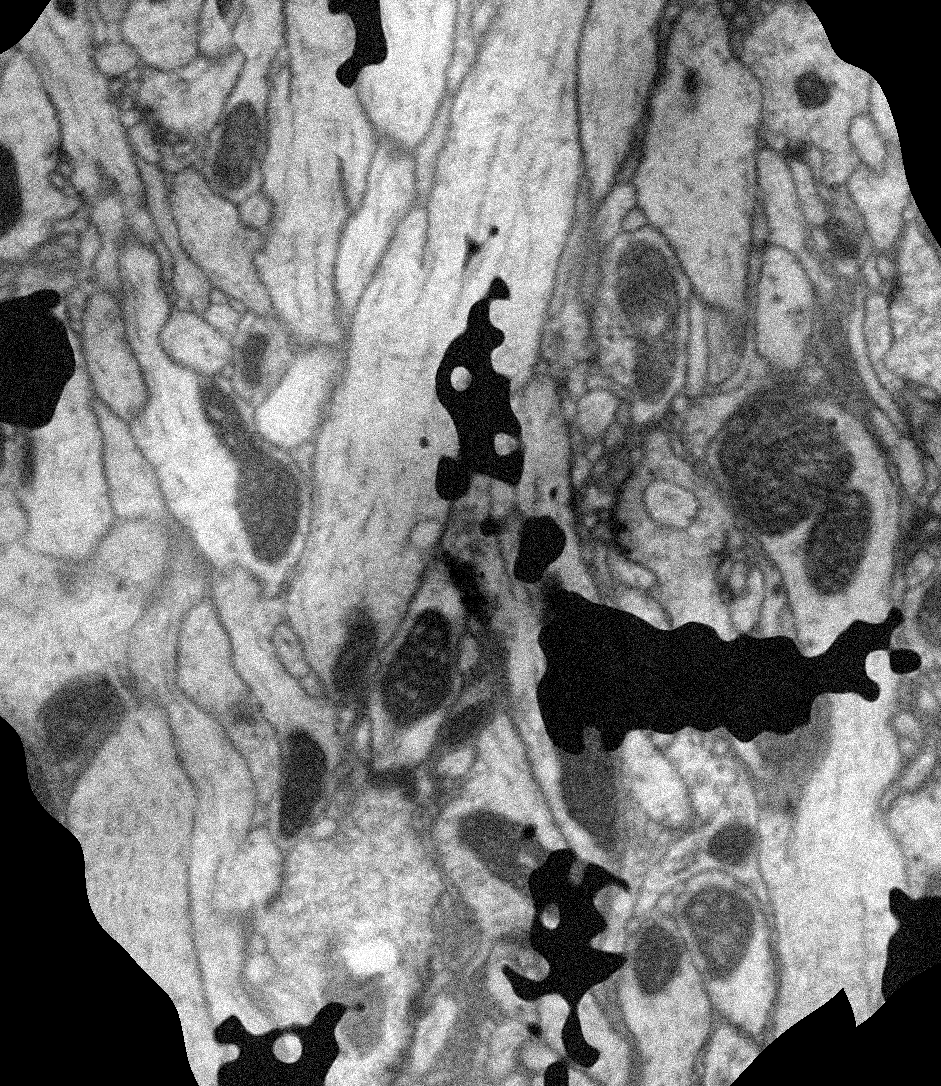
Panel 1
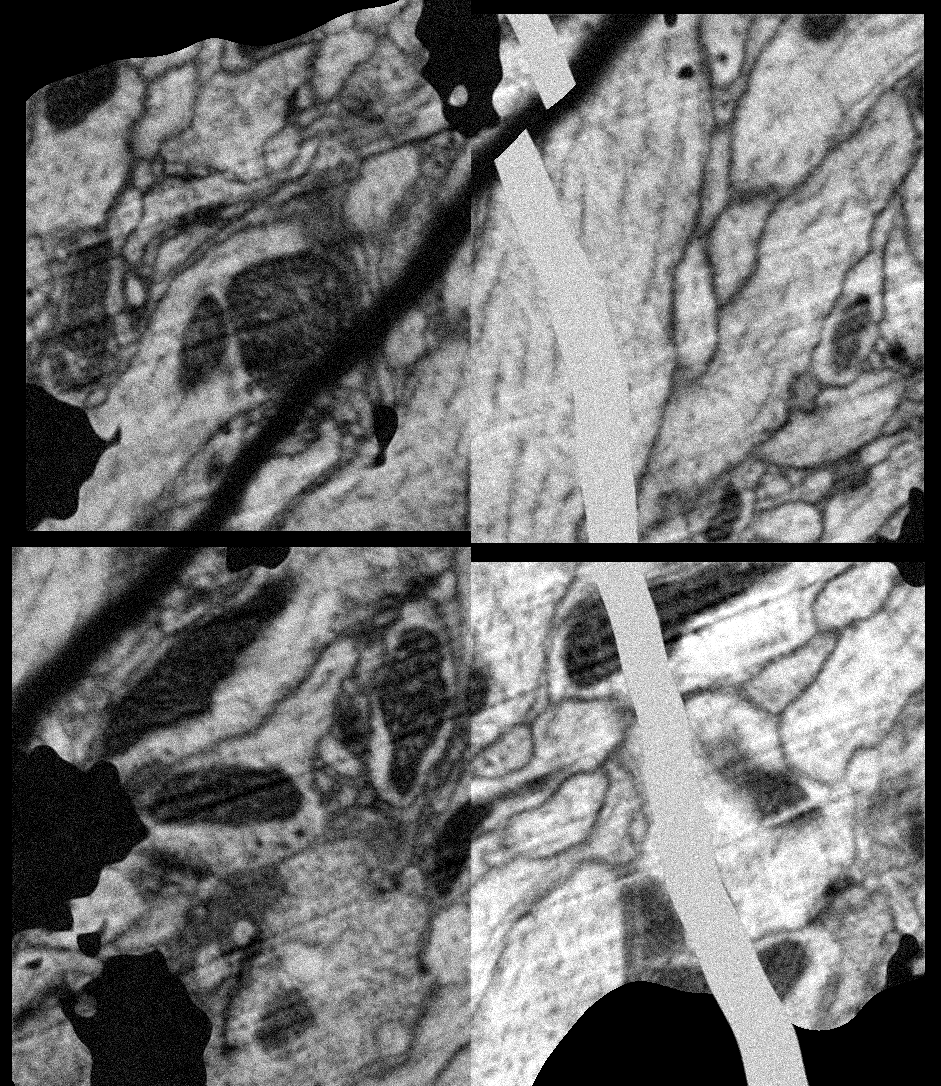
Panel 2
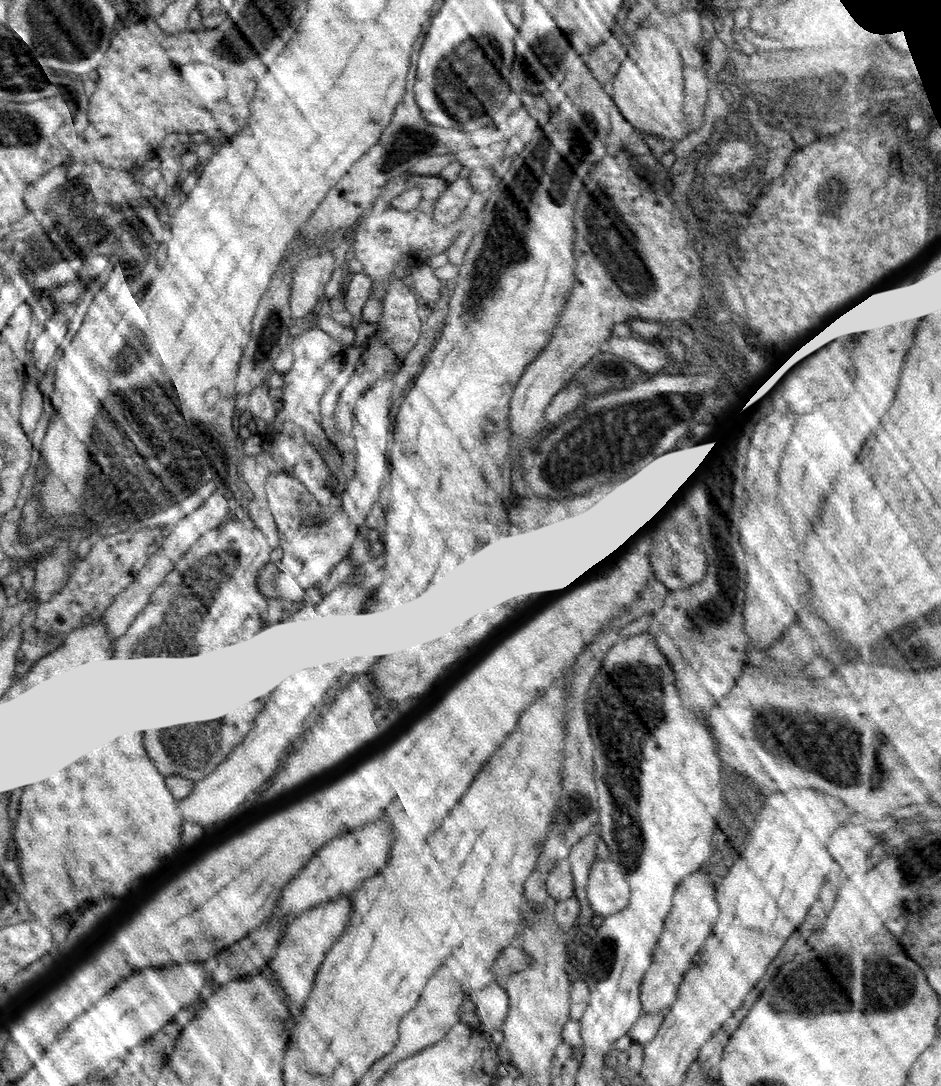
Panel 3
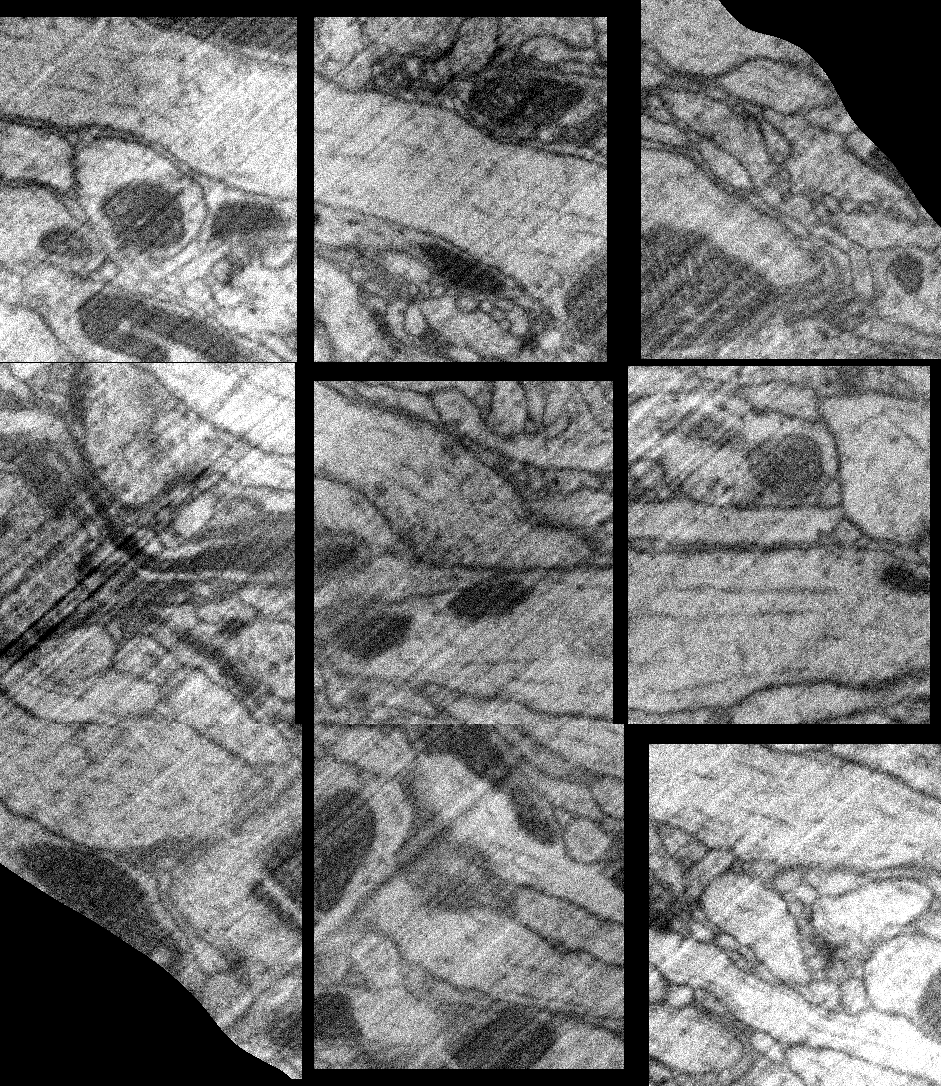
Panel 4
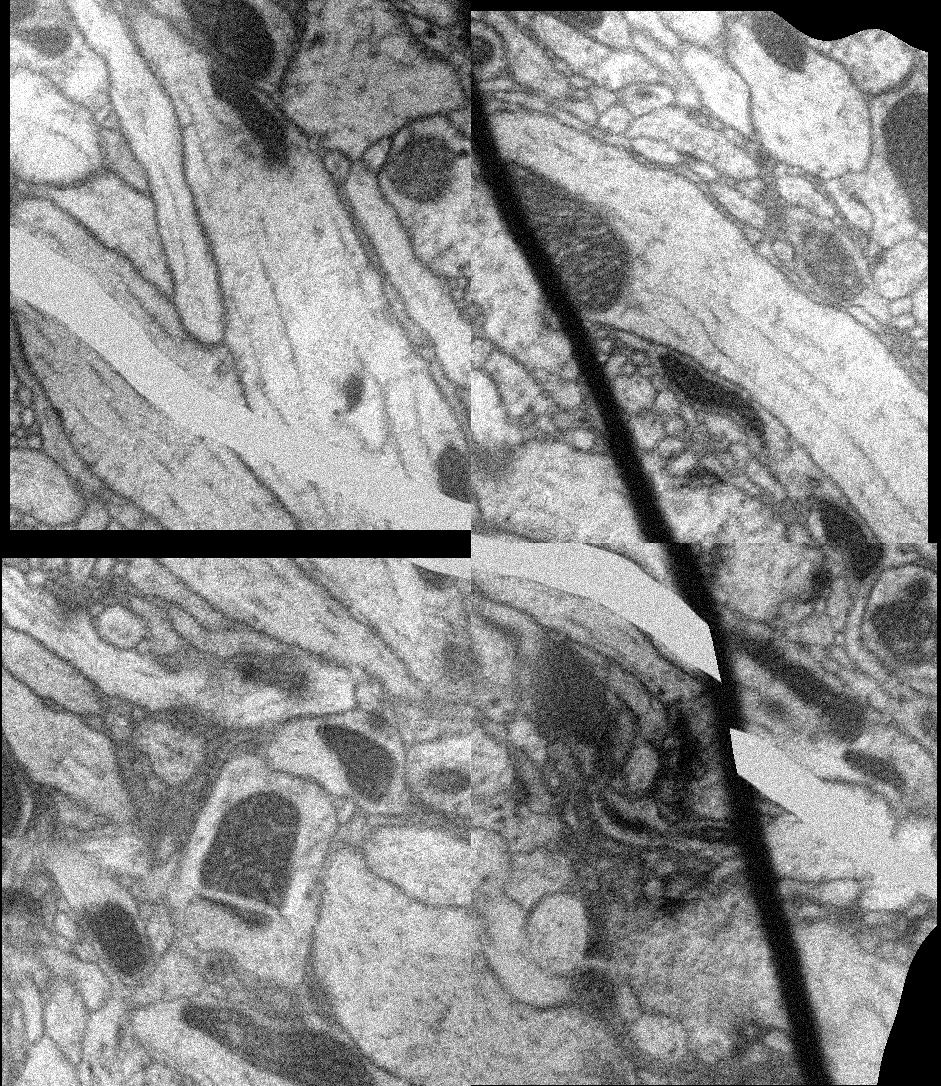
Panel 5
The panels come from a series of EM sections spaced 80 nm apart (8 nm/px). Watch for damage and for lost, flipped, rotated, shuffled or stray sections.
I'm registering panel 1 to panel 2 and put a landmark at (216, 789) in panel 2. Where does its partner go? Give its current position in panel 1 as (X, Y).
(520, 852)

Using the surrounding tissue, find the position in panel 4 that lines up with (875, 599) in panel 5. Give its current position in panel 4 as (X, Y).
(191, 232)

